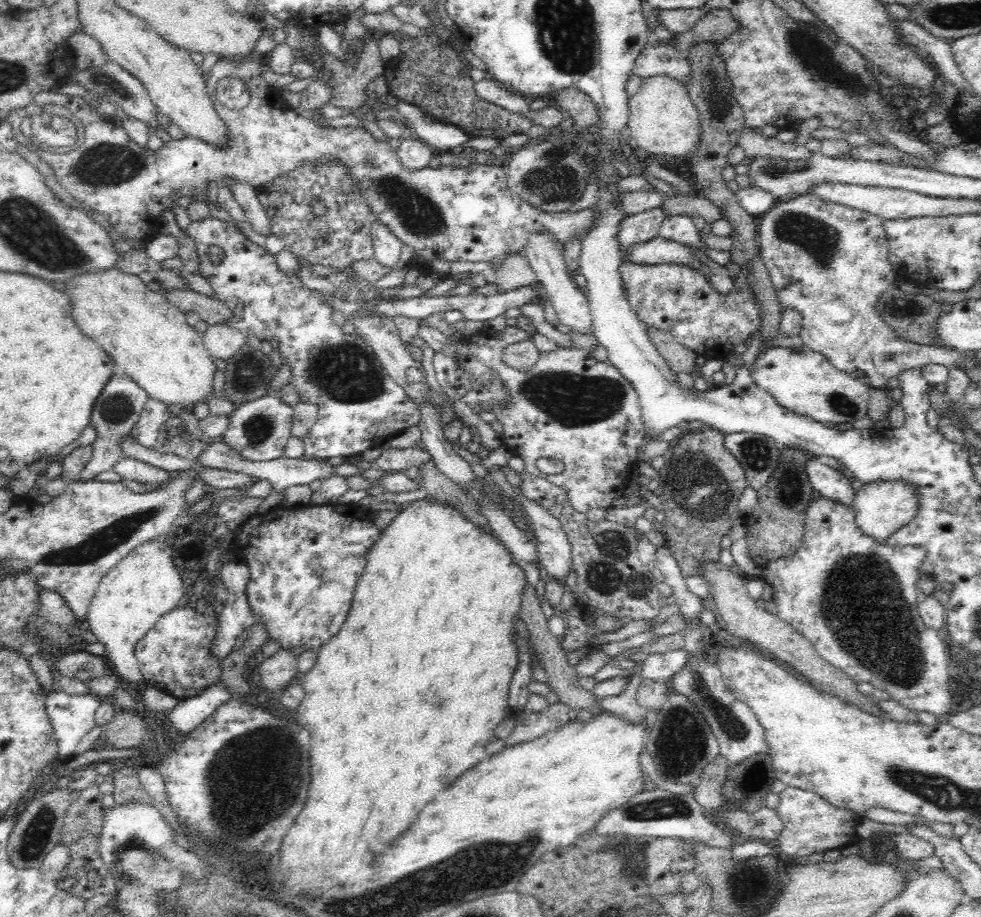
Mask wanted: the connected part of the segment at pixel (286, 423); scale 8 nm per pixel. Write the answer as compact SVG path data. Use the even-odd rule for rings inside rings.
M265 395L241 405L230 418L229 428L224 432L227 445L247 460L270 461L285 456L285 448L291 438L294 408L284 404L276 395Z

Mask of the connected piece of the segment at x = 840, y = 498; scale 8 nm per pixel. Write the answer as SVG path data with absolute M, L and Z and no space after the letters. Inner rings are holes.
M813 458L806 464L808 481L812 488L820 492L824 498L839 502L842 506L851 508L855 492L851 478L846 471L840 472L822 464L819 458Z

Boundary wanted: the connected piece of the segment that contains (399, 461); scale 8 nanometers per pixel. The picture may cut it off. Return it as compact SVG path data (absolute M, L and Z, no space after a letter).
M412 446L412 448L404 448L404 450L398 450L397 448L384 449L382 455L376 458L373 465L377 469L393 471L394 473L410 469L413 466L424 465L429 461L433 461L433 459L428 451Z

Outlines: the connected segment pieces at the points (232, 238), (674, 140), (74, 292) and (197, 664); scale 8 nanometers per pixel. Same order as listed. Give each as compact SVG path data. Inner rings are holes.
M209 216L201 221L192 222L185 232L193 237L197 247L200 261L198 274L210 282L213 289L212 297L216 297L232 311L232 320L226 320L225 324L246 334L257 336L261 342L271 342L277 338L277 349L282 364L290 366L292 375L289 382L298 391L300 402L314 404L318 408L318 423L314 425L313 431L302 438L304 460L361 455L364 450L380 447L387 440L419 425L421 422L419 406L384 370L373 348L368 346L360 335L349 336L344 333L342 327L332 320L334 310L328 302L338 297L334 292L312 290L305 287L296 275L284 274L276 264L275 255L250 241L244 233L238 231L235 224L228 221L220 221ZM210 246L220 246L224 251L224 258L218 265L214 265L210 260L208 255Z
M664 75L645 78L637 92L631 94L628 106L629 141L634 147L649 152L651 158L662 155L685 157L699 143L699 112L682 81Z
M118 267L79 274L66 282L65 293L71 300L72 318L80 330L114 361L113 372L124 373L138 383L149 398L166 406L182 406L184 412L199 412L214 394L212 380L217 368L211 354L203 345L203 335L186 322L186 315L164 295L150 290L139 275L126 274Z
M177 606L160 617L154 626L144 635L135 646L135 655L138 659L144 681L148 686L171 694L174 698L182 699L198 696L205 688L219 682L222 675L220 661L212 655L212 642L218 628L218 617L214 612L207 615L198 613L193 607Z

